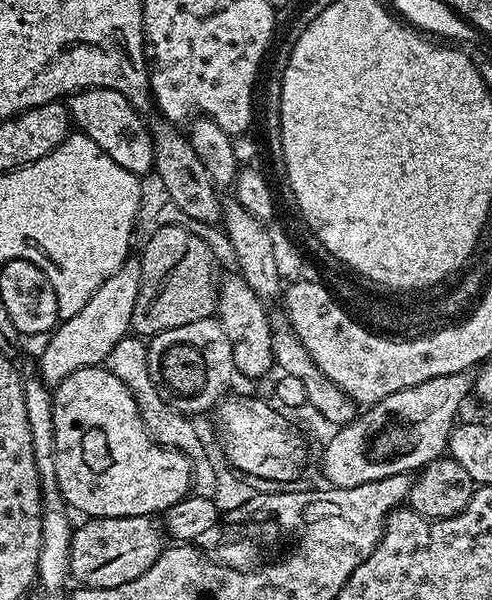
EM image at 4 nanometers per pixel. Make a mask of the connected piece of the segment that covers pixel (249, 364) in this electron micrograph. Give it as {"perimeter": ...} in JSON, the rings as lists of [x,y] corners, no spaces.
{"perimeter":[[[242,276],[222,277],[217,288],[219,302],[217,305],[217,319],[219,325],[225,330],[225,334],[231,343],[233,350],[233,362],[236,373],[242,376],[263,376],[267,371],[272,371],[271,359],[271,323],[267,318],[268,305],[260,296],[244,282]]]}

